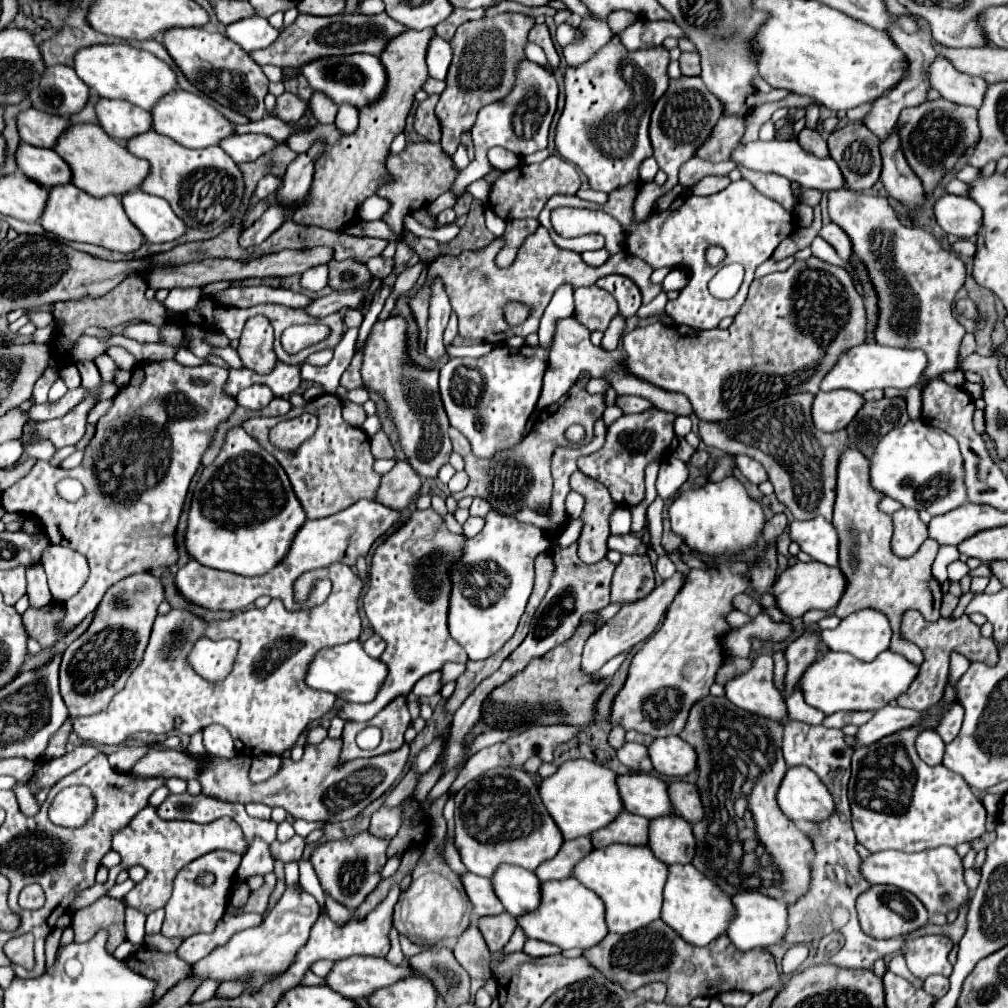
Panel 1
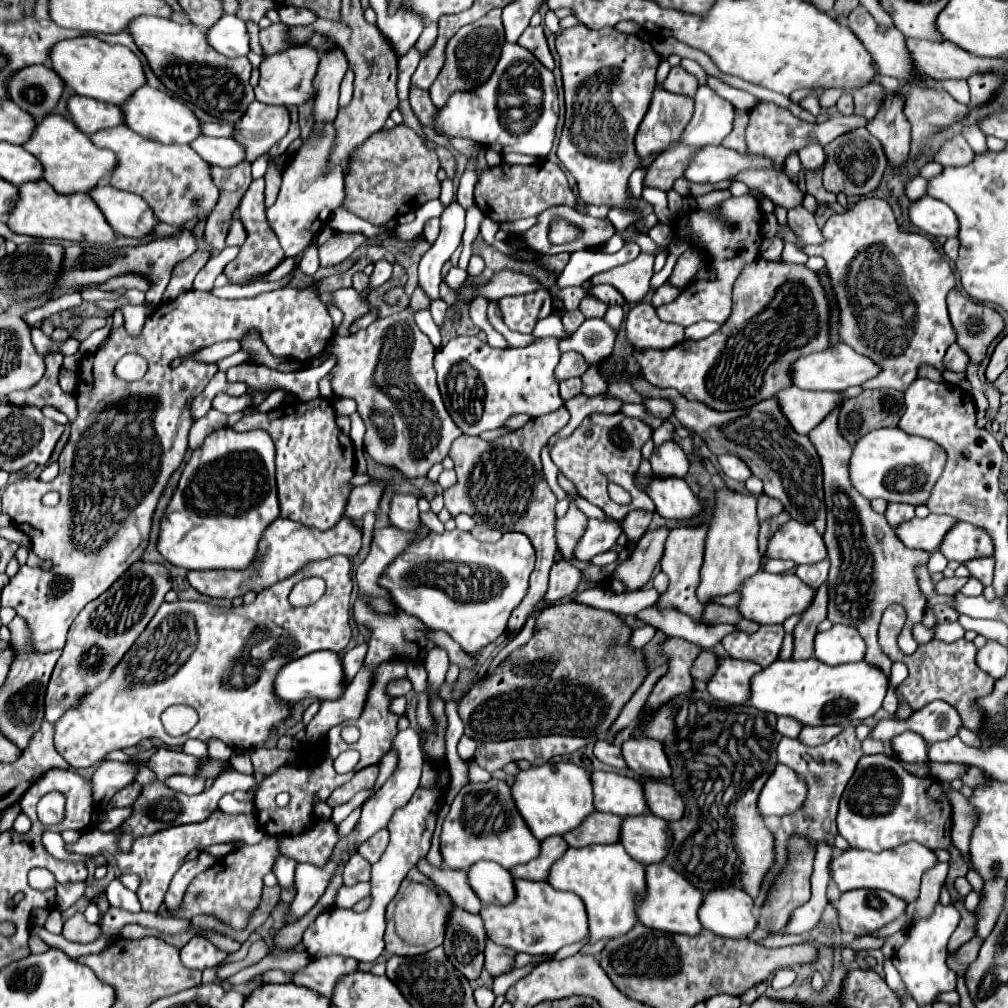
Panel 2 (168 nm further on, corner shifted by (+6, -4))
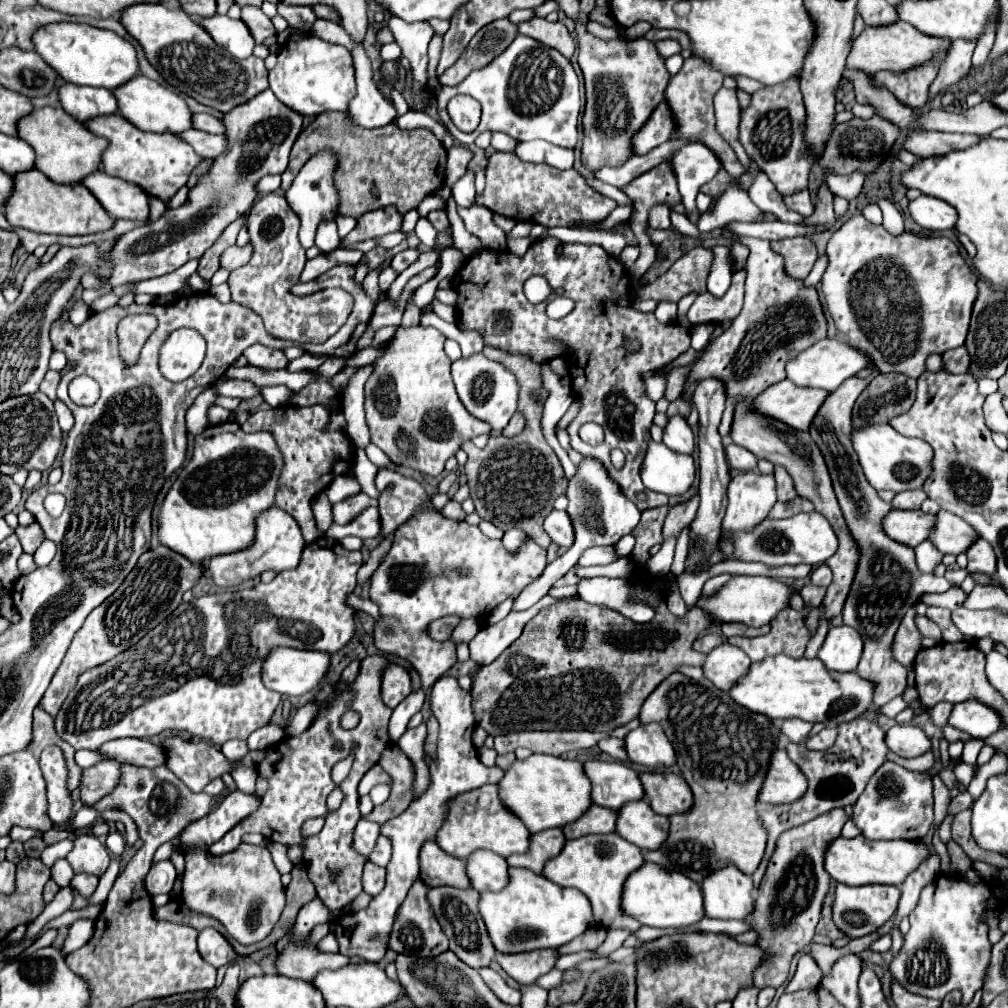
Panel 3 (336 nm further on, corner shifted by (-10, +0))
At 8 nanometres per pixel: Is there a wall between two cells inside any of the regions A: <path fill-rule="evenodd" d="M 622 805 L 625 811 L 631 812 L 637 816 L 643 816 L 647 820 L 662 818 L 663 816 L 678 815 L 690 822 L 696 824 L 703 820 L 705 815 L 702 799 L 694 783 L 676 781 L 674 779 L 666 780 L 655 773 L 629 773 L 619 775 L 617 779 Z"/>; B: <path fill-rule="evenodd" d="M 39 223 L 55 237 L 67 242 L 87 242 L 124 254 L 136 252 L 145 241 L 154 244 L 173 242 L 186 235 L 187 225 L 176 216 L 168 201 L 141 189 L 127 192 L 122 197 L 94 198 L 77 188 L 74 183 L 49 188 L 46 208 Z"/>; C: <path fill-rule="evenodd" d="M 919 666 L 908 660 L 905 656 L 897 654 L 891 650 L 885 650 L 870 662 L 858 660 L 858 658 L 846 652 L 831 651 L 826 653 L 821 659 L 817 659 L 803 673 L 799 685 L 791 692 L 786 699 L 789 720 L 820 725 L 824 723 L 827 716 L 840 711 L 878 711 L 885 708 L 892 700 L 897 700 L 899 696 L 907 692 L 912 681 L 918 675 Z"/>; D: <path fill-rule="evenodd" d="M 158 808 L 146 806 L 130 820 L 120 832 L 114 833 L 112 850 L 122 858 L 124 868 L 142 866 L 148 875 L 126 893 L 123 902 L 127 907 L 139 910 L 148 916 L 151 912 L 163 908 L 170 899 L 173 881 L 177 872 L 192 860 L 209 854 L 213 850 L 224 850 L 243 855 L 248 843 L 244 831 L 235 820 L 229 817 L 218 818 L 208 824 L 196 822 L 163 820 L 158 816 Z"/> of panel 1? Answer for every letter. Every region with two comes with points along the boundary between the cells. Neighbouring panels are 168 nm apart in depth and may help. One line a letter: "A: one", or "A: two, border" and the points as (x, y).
A: two, border (668, 782), (667, 793), (675, 814)
B: two, border (120, 197), (119, 200), (127, 217), (145, 240)
C: two, border (798, 685), (804, 700), (827, 715)
D: one

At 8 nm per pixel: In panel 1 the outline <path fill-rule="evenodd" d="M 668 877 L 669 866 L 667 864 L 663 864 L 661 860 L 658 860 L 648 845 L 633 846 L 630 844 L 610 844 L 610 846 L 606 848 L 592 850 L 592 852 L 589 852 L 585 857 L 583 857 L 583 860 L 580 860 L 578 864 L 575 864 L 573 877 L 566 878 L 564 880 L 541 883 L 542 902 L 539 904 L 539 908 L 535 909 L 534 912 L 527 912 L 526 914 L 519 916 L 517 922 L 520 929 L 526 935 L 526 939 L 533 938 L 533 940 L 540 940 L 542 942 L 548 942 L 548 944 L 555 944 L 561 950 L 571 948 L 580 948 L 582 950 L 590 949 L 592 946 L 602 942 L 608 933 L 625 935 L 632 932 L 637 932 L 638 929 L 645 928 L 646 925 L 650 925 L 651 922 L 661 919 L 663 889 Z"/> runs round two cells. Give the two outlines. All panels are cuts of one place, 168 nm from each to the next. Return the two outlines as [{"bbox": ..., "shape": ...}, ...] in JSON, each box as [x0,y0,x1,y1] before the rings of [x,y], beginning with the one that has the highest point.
[{"bbox":[573,844,669,935],"shape":[[[610,844],[606,848],[594,849],[575,864],[573,877],[603,900],[609,933],[625,935],[637,932],[661,919],[669,866],[658,860],[648,845]]]},{"bbox":[517,877,609,950],"shape":[[[574,877],[541,883],[542,902],[534,912],[527,912],[517,919],[527,938],[555,944],[561,950],[590,949],[599,944],[609,933],[606,924],[606,906],[596,892],[586,888]]]}]

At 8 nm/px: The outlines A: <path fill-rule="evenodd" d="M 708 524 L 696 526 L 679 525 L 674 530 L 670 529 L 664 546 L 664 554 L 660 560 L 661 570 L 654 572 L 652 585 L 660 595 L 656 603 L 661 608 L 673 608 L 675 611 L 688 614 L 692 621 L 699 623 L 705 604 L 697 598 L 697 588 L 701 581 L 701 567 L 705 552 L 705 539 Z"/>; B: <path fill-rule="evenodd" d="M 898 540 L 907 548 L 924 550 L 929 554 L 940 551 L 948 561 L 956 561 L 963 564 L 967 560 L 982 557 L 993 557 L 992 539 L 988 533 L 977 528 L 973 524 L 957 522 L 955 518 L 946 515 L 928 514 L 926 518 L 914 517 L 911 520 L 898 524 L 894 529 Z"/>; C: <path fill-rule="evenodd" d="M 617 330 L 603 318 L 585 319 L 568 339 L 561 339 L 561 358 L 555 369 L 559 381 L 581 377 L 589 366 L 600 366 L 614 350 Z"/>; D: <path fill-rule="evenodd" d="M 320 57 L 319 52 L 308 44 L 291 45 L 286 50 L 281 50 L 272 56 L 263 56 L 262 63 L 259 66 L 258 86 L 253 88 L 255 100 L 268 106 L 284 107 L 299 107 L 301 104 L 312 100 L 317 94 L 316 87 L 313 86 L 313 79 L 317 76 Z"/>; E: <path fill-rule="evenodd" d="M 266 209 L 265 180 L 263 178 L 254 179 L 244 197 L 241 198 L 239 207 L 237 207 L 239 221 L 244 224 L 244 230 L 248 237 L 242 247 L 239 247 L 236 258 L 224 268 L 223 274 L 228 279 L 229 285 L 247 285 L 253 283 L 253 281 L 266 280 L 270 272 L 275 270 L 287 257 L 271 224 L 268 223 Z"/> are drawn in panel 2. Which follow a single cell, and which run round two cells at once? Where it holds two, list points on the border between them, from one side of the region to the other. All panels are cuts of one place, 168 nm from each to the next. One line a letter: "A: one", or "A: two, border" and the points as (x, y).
A: two, border (660, 570), (665, 574), (668, 581), (667, 587), (660, 595)
B: two, border (957, 522), (951, 526), (939, 541), (937, 550)
C: two, border (561, 353), (574, 349), (585, 357), (589, 365)
D: one
E: one

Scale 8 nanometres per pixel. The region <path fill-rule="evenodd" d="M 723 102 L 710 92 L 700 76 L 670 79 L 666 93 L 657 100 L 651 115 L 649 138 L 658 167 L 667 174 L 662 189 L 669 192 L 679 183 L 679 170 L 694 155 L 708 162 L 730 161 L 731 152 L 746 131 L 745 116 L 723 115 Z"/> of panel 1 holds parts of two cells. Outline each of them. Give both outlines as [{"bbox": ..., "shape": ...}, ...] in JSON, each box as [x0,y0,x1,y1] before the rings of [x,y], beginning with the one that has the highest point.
[{"bbox":[649,75,723,192],"shape":[[[699,75],[670,79],[666,93],[654,105],[649,125],[653,157],[659,169],[667,174],[666,183],[661,187],[666,192],[679,183],[680,168],[691,160],[695,151],[706,142],[714,125],[722,119],[723,111],[723,102],[708,90]]]},{"bbox":[695,115,745,162],"shape":[[[723,115],[714,125],[706,142],[695,151],[695,155],[708,162],[730,161],[731,152],[734,152],[735,147],[741,143],[745,131],[745,116]]]}]

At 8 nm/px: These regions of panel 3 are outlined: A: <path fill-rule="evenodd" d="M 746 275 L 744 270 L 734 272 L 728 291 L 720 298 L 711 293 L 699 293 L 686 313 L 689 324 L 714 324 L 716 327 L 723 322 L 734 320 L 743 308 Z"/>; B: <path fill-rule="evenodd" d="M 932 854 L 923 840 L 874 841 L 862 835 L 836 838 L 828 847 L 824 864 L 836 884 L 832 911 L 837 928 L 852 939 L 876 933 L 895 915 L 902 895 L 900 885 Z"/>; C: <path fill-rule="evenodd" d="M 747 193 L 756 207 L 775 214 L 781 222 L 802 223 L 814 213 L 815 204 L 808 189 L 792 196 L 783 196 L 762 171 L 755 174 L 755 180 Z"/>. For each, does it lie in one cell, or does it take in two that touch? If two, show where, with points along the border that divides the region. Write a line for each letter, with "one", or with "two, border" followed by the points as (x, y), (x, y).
A: one
B: two, border (836, 884), (841, 882), (857, 886), (879, 883), (892, 884), (899, 887)
C: two, border (784, 196), (784, 202), (805, 218)

